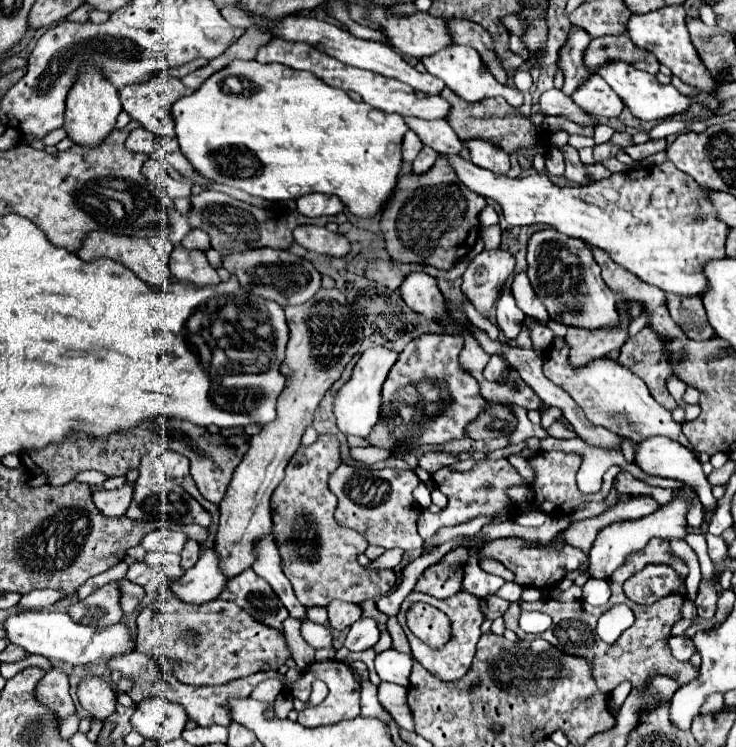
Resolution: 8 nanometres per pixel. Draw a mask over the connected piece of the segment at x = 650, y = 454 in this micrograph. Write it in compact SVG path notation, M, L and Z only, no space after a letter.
M652 437L652 439L640 441L640 443L636 445L634 463L636 463L646 475L678 479L678 481L684 481L686 485L694 485L696 491L698 491L700 502L708 511L712 510L717 503L717 499L712 494L712 486L706 481L706 475L704 475L698 457L696 457L692 451L688 451L686 447L682 447L680 443L676 443L676 441L668 439L668 437Z

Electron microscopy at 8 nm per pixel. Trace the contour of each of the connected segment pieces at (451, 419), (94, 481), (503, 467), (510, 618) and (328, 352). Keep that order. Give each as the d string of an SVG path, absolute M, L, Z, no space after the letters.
M422 335L406 345L384 383L382 411L392 409L392 399L400 387L416 385L420 381L444 387L444 411L436 411L436 415L424 423L424 431L420 431L420 445L442 445L452 439L464 439L464 427L484 409L484 399L478 393L478 381L458 365L458 353L462 347L464 339L460 335Z
M96 471L78 473L74 479L76 479L76 481L82 481L82 483L88 483L88 485L102 485L102 483L106 481L106 477L100 475L100 473L96 473Z
M486 459L478 461L470 471L454 471L454 469L440 469L434 475L434 483L438 489L448 497L448 507L440 513L431 513L428 510L422 510L418 517L418 533L420 535L432 535L444 525L458 525L466 523L478 515L488 515L496 519L498 515L514 511L514 503L508 499L506 489L522 483L522 477L518 471L506 461L506 459Z
M512 603L510 605L510 609L506 611L506 615L504 615L504 621L506 621L506 627L508 629L512 629L514 633L518 636L520 640L533 640L531 636L525 636L525 633L518 627L518 613L520 613L520 605L518 603Z
M320 289L308 303L286 307L284 311L290 339L286 359L280 367L286 377L286 389L276 403L278 415L250 439L250 447L236 467L226 497L220 503L220 525L214 539L214 551L220 561L220 571L228 579L240 575L244 569L252 567L252 561L256 561L256 539L268 535L272 529L270 497L276 485L284 479L284 469L300 447L300 437L312 423L320 399L332 383L340 379L344 367L360 351L364 341L364 329L358 325L358 317L338 289Z

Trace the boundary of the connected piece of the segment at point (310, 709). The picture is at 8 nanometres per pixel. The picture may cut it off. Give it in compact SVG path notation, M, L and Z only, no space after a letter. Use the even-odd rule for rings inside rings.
M326 661L326 663L312 663L304 675L292 685L290 689L290 695L292 697L298 697L300 701L304 701L304 711L300 713L300 723L306 725L306 727L320 727L320 725L328 725L328 723L338 723L338 721L344 721L344 719L352 719L352 717L358 717L360 715L360 683L354 679L352 675L352 669L346 665L346 663L340 663L340 661ZM312 681L324 681L330 689L328 697L320 703L320 705L310 705L308 703L308 697L310 697L310 691L312 691Z

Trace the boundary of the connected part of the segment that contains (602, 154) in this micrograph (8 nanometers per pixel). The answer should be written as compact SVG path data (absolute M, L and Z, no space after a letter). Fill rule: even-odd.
M604 143L604 145L598 145L598 147L594 147L594 157L596 157L596 163L602 163L604 159L610 159L610 157L614 157L616 153L620 151L620 147L618 145L614 145L614 143Z

